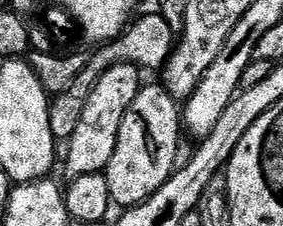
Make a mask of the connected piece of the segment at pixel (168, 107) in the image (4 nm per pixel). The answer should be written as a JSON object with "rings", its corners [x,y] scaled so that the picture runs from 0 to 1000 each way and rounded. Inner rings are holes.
{"rings":[[[505,381],[445,487],[445,513],[431,522],[424,588],[410,606],[410,677],[396,677],[396,712],[382,712],[367,761],[392,903],[417,912],[420,898],[420,920],[431,925],[491,916],[498,898],[523,889],[523,872],[537,872],[537,854],[569,836],[622,752],[622,726],[633,717],[629,628],[640,624],[643,597],[650,602],[650,527],[636,504],[633,442],[611,438],[583,381]]]}

